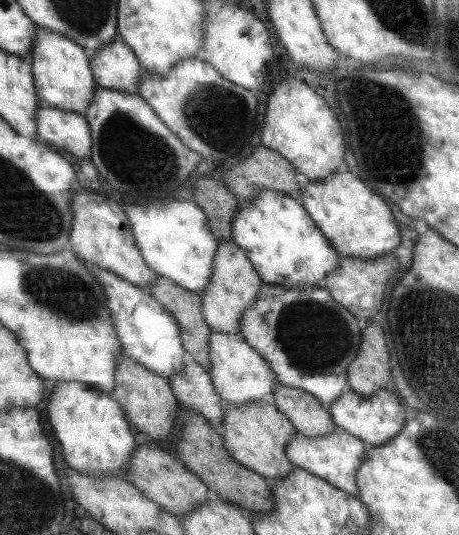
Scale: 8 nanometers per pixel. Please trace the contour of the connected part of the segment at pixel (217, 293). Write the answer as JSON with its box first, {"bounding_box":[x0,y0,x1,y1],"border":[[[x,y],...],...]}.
{"bounding_box":[202,240,266,335],"border":[[[234,240],[221,242],[215,258],[213,282],[205,289],[202,298],[202,312],[206,323],[214,333],[241,335],[240,320],[248,313],[250,307],[256,305],[256,299],[263,293],[265,285],[266,282],[261,279],[253,261],[238,243]]]}

